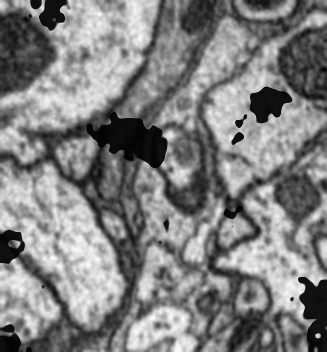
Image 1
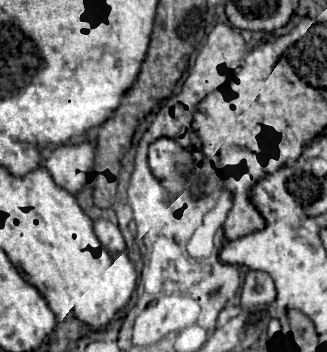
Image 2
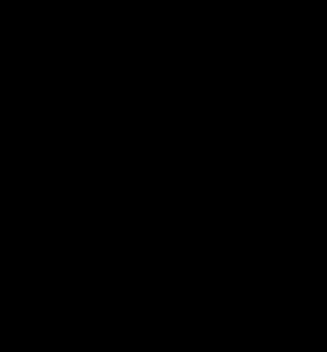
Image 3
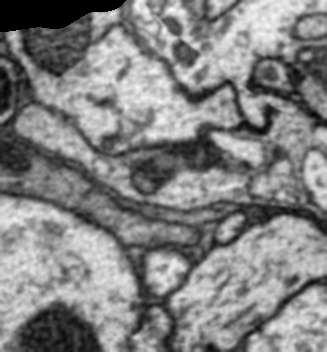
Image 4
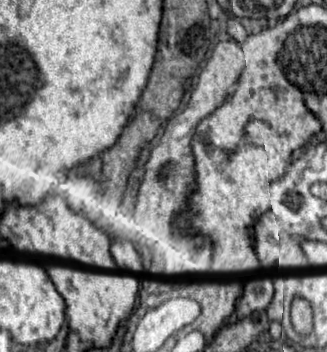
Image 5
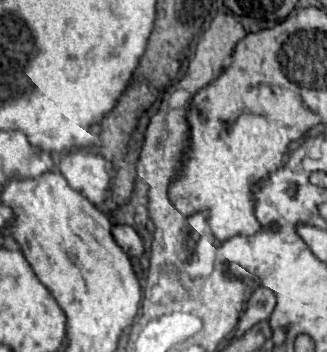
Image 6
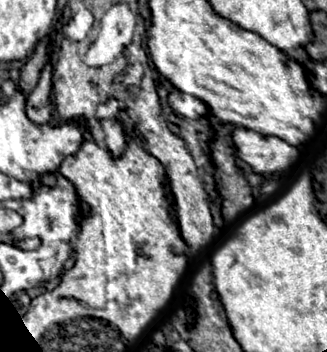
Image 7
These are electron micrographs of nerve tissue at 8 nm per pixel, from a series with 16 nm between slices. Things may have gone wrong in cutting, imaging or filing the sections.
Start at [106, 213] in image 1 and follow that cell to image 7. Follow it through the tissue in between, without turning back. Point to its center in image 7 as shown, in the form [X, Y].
[191, 107]

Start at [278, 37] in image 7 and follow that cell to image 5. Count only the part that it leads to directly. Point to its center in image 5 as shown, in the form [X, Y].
[21, 296]

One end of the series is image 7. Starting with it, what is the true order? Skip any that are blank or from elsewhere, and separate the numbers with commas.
7, 6, 5, 4, 2, 1

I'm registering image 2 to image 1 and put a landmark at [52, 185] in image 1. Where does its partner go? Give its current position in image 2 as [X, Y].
[45, 193]

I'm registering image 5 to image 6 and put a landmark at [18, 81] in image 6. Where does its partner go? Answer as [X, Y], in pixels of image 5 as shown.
[7, 102]

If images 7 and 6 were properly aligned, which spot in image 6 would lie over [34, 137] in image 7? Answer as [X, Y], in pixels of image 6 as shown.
[265, 265]

